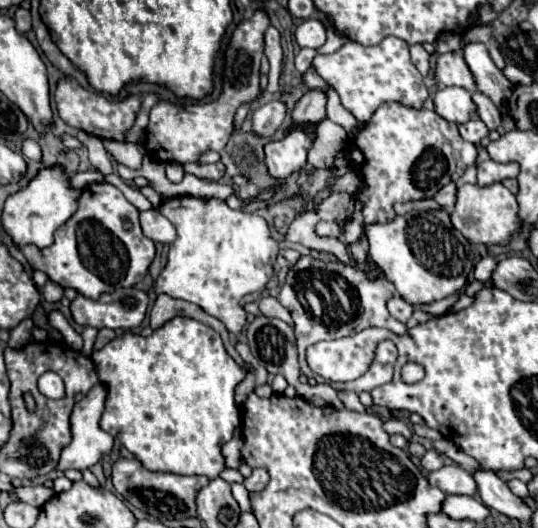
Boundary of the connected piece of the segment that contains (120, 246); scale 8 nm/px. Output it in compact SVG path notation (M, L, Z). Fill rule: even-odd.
M88 184L80 194L76 214L56 230L54 244L48 248L24 246L22 254L32 268L46 272L52 282L62 288L74 288L78 294L96 300L112 290L136 286L154 260L156 246L142 234L138 214L140 212L112 184ZM124 218L132 222L130 230L124 228Z

